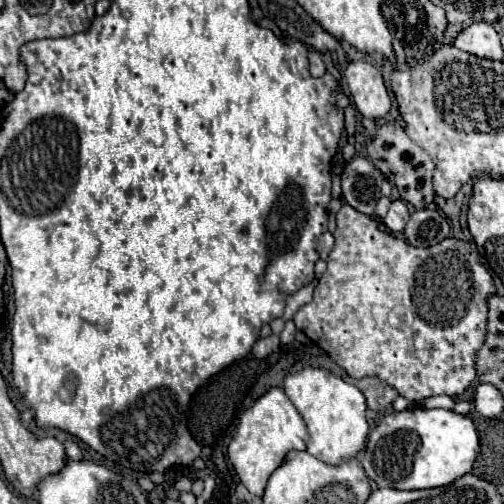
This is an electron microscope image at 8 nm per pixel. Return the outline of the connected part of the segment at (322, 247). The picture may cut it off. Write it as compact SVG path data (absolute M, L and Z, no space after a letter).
M325 232L325 234L319 238L319 242L317 242L317 252L319 252L321 260L325 260L325 258L329 256L331 248L333 248L333 236L331 236L329 232Z

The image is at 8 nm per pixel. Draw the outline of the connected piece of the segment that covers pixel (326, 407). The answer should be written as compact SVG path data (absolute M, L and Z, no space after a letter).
M303 368L297 374L285 376L283 390L307 424L307 452L311 456L325 464L339 466L341 462L355 458L365 448L365 440L369 434L367 406L363 394L353 384L323 368Z

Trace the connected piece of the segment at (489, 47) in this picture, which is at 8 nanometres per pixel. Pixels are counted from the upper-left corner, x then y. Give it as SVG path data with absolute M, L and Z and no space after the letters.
M475 22L455 38L455 48L487 60L503 60L503 48L497 30L487 22Z

